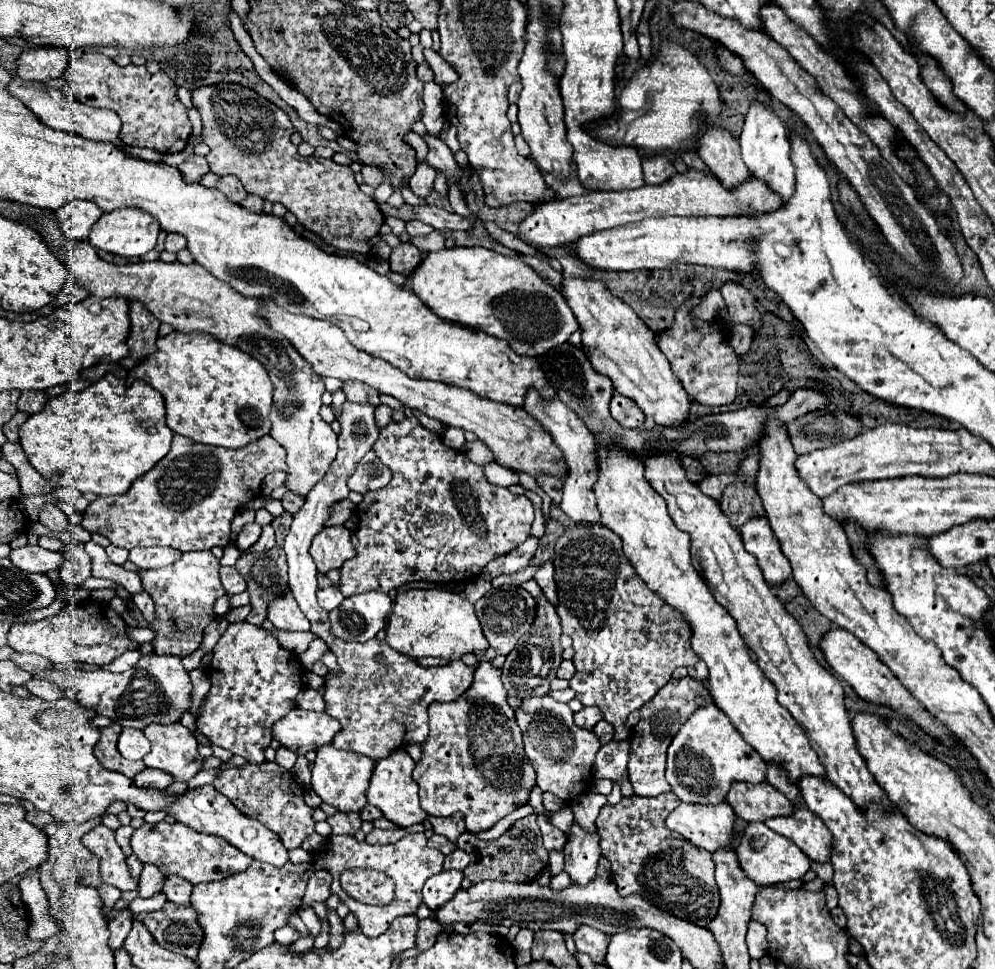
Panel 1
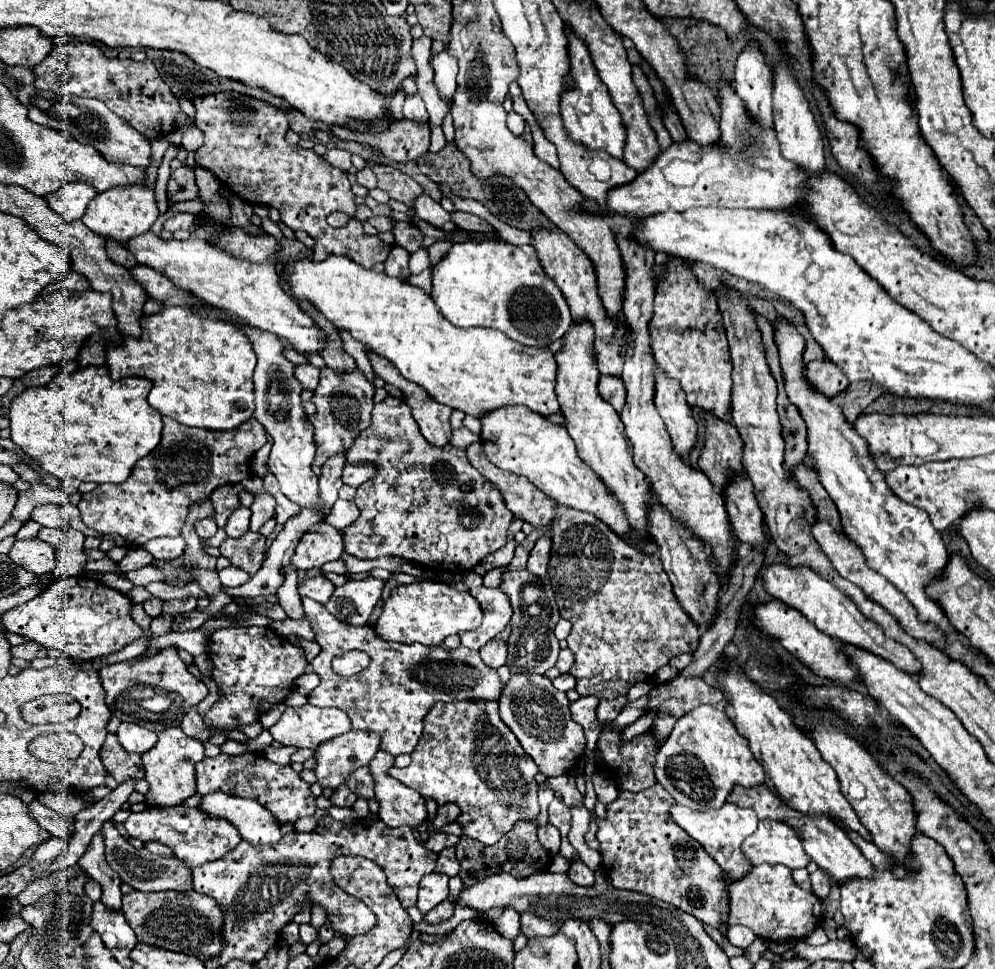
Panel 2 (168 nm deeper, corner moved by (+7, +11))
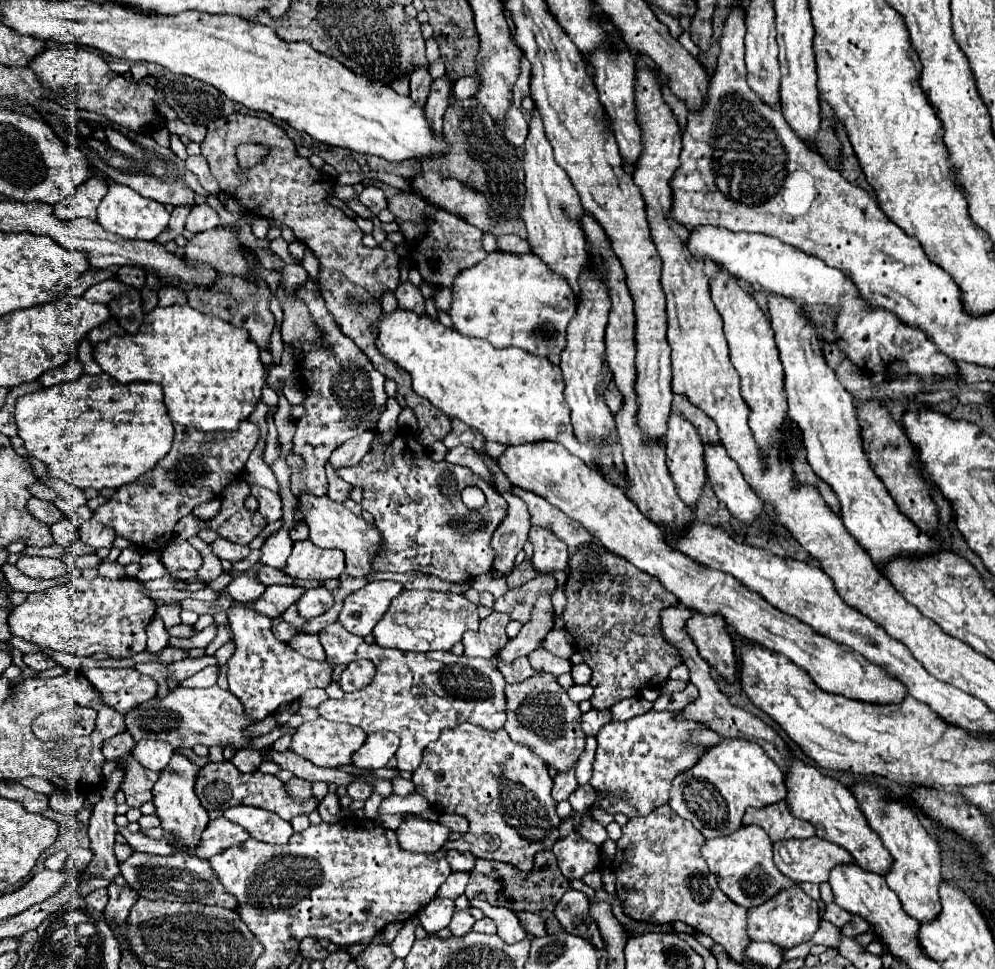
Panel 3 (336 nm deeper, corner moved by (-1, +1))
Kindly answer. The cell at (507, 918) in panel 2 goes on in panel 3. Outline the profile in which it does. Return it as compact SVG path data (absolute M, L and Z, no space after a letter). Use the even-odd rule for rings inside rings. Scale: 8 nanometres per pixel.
M470 902L472 906L478 906L484 916L492 918L498 926L498 936L502 940L506 940L508 944L514 944L518 940L524 940L526 938L526 932L524 928L520 926L520 920L518 920L518 914L514 910L508 910L508 908L498 908L498 906L490 906L486 902Z

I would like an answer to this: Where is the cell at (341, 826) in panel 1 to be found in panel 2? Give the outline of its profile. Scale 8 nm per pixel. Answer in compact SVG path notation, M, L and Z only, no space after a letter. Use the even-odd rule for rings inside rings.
M342 784L340 788L336 788L334 790L334 794L332 794L332 804L334 806L340 806L340 808L352 808L352 804L356 802L356 794L346 786L346 784Z

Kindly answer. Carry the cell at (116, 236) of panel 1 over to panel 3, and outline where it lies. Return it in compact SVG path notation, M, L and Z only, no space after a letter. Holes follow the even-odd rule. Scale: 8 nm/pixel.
M110 184L106 198L98 206L98 224L112 234L118 234L126 240L154 240L168 226L168 210L164 204L144 198L128 186Z

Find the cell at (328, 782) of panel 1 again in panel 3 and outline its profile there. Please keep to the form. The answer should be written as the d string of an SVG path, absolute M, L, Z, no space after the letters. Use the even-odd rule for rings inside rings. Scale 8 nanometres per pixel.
M376 732L366 738L366 742L352 754L352 766L360 772L364 770L378 770L388 764L388 760L396 754L400 738L388 732Z

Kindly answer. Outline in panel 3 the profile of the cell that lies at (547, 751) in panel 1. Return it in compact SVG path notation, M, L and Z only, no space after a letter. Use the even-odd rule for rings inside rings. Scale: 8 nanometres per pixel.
M534 674L518 684L508 684L506 690L506 714L508 720L504 730L512 738L512 742L528 746L536 756L540 756L548 766L556 768L556 772L568 772L578 756L584 750L586 736L580 730L580 716L578 704L572 702L566 690L556 682L552 674Z

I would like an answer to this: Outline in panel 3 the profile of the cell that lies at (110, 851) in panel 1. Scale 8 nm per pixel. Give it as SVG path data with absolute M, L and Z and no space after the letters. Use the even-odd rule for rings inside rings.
M132 852L124 862L120 862L120 870L124 880L144 898L148 900L170 900L170 902L200 902L214 904L236 910L236 898L224 894L220 882L212 874L208 862L200 858L188 858L186 854L170 854L170 856L154 856L146 852Z

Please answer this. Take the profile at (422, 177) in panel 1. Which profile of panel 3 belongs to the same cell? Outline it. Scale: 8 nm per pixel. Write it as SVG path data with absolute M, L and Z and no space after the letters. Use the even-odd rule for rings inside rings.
M442 76L432 82L430 96L426 102L426 120L432 126L432 132L436 136L442 134L442 124L444 124L444 112L448 106L448 92L450 92L450 80L448 76Z

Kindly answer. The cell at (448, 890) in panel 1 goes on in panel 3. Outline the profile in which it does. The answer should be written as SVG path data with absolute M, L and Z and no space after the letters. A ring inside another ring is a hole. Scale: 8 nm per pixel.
M434 898L432 902L428 902L424 906L424 910L420 912L420 924L424 926L424 930L428 934L434 934L442 928L448 926L450 918L454 914L454 900L450 898Z

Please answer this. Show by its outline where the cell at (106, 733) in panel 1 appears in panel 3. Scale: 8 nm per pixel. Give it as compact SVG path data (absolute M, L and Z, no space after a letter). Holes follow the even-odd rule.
M134 758L122 760L122 784L120 790L126 794L126 802L134 808L140 808L144 802L152 800L152 786L158 778L158 772L140 766Z

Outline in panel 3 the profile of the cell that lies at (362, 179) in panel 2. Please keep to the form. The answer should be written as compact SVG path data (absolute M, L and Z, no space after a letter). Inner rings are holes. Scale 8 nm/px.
M364 186L362 194L360 194L358 198L360 198L360 202L362 202L364 206L368 206L374 214L378 214L380 210L386 208L386 196L384 196L384 192L382 192L378 186Z

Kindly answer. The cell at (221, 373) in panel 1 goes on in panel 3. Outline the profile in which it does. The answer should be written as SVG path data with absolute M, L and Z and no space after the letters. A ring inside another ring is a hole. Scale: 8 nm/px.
M170 306L154 308L146 314L138 334L112 336L106 342L96 344L94 358L106 374L116 378L120 384L128 382L156 382L164 390L164 404L172 422L182 426L192 426L202 432L216 430L238 430L242 422L250 418L258 400L262 398L262 388L266 384L266 370L260 360L260 348L250 340L244 328L236 328L216 316L206 316L192 306Z

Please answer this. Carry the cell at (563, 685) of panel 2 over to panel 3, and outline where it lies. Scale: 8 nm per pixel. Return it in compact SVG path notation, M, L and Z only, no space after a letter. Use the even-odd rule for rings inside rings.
M584 684L584 686L572 686L568 688L568 696L572 702L582 702L582 700L590 700L592 696L592 686L590 684Z

